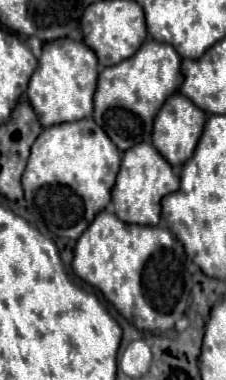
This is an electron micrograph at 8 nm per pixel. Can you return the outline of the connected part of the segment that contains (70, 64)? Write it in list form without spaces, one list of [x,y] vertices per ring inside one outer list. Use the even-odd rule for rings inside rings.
[[[57,40],[57,44],[45,44],[39,58],[39,68],[29,80],[27,98],[37,112],[43,128],[77,122],[93,116],[93,96],[97,90],[97,58],[91,48],[77,40]]]

